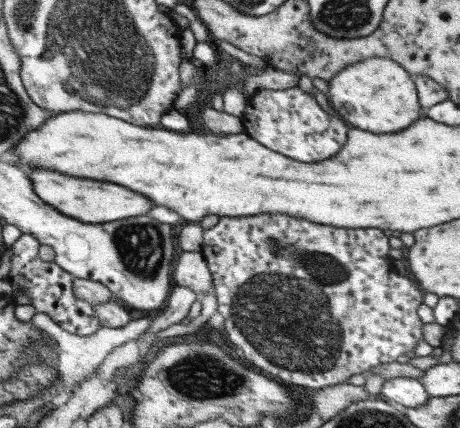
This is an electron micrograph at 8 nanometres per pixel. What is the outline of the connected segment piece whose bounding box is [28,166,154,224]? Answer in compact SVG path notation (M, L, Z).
M45 168L28 169L33 180L34 190L37 195L46 201L46 204L56 208L60 214L70 216L80 222L101 224L114 222L114 220L125 220L142 214L148 214L150 208L154 206L146 196L132 192L128 188L122 188L118 184L110 184L100 180L90 178L76 178L67 174L60 174L55 170L46 170Z

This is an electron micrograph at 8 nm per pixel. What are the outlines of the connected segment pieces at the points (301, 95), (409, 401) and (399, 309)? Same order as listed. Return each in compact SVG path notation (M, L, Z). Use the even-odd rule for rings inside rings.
M299 87L256 92L249 98L241 120L250 138L298 162L318 162L334 157L346 145L350 127L340 117L322 110L315 98Z
M400 377L385 379L379 397L403 407L418 408L424 406L430 396L419 379Z
M258 214L258 216L238 216L238 218L220 217L216 226L203 230L201 253L213 278L218 307L217 311L224 317L224 327L228 340L236 346L241 359L252 366L259 366L279 376L284 383L292 384L299 389L320 389L342 384L354 376L364 373L379 364L388 364L398 360L399 356L413 352L416 344L424 339L422 326L424 323L418 316L418 308L423 303L424 292L410 278L401 276L394 267L394 261L388 255L390 244L389 233L373 228L338 228L335 226L314 224L310 220L282 216L282 214Z

